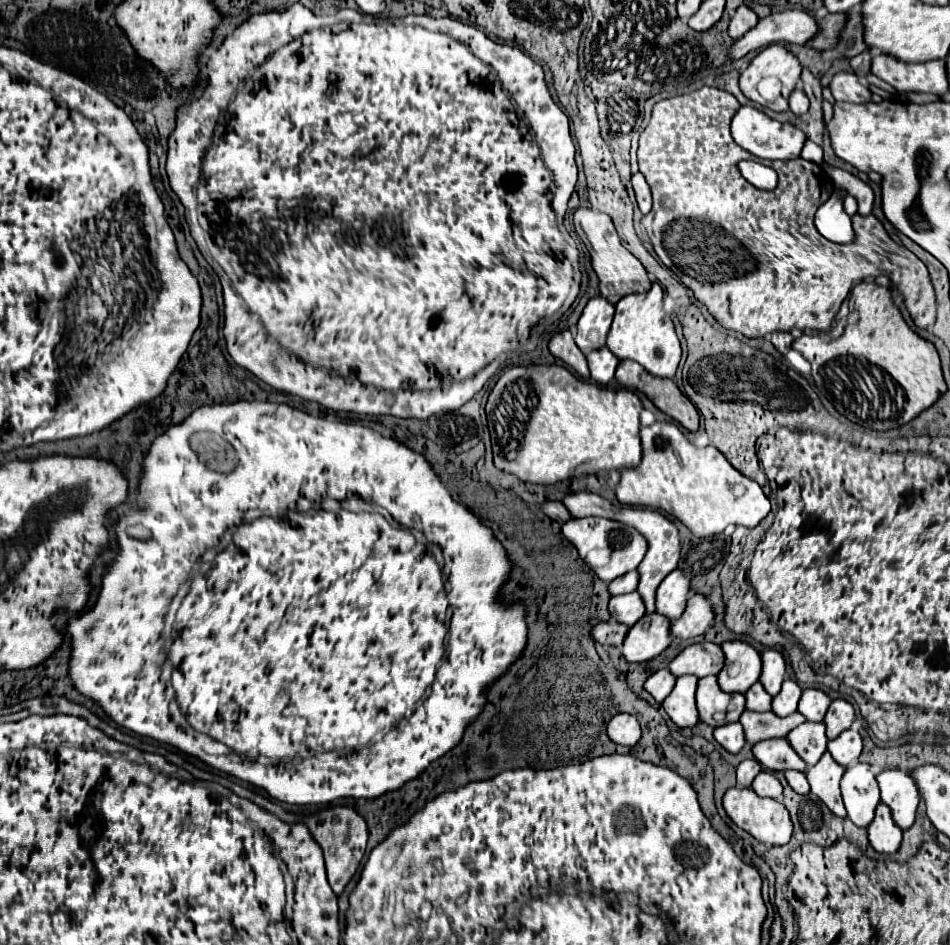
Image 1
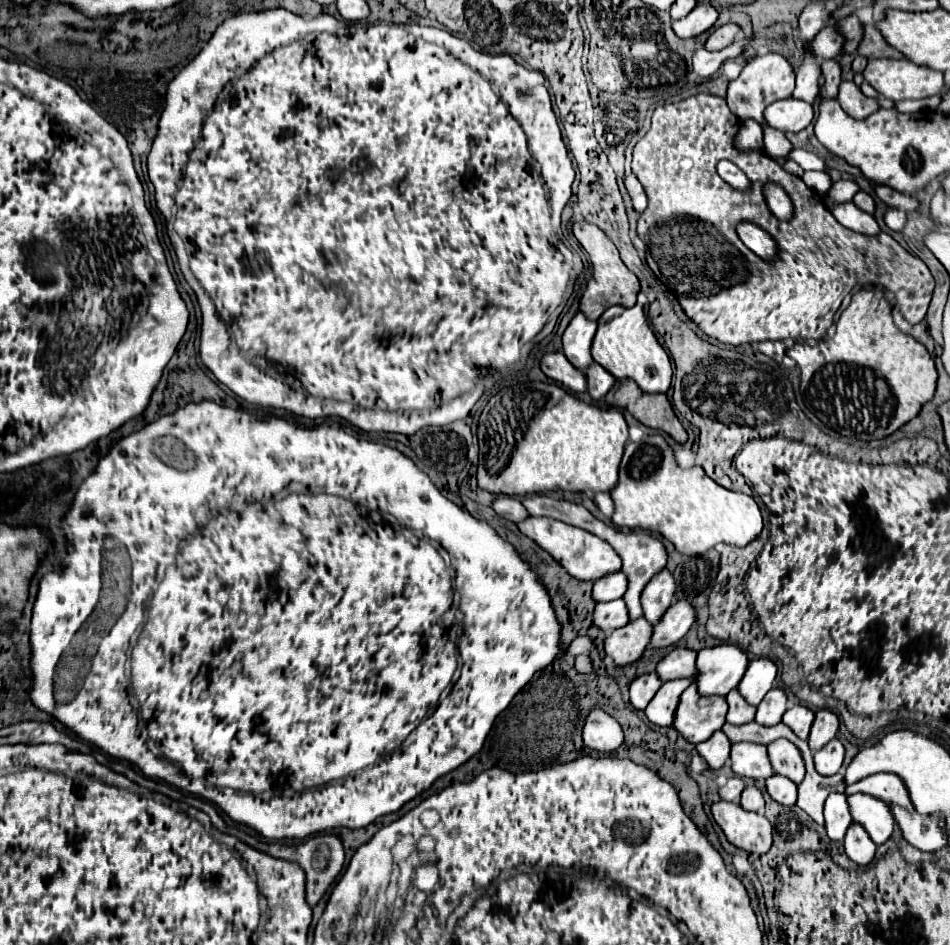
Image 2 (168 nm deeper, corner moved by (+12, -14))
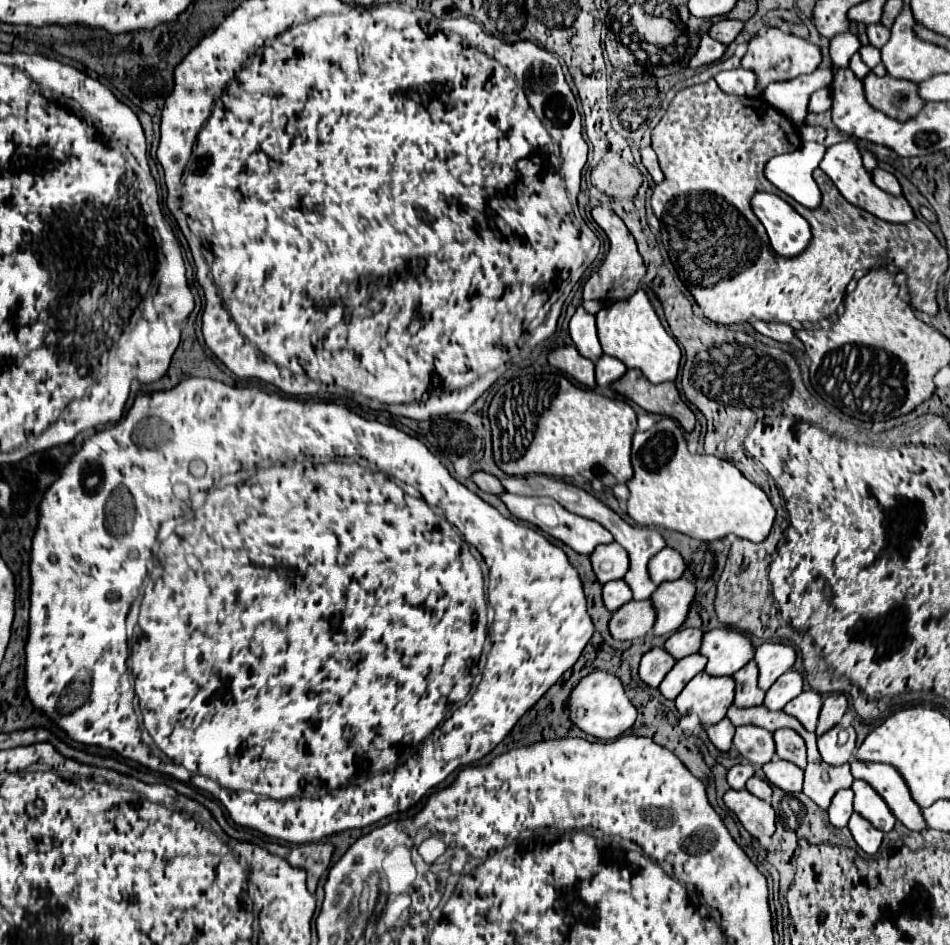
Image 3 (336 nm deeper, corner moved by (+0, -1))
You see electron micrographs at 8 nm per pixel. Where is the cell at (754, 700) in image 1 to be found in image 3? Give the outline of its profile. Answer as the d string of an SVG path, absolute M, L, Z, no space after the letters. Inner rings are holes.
M751 659L741 671L733 675L735 679L735 705L737 707L753 707L761 705L765 699L765 691L757 687L757 665Z

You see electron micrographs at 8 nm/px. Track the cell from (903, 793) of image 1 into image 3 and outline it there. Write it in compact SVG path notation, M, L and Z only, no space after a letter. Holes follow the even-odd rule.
M855 781L853 787L855 791L855 801L853 801L853 809L863 815L867 821L873 823L873 827L881 829L881 831L891 831L893 825L895 825L895 817L893 813L889 811L887 803L873 791L873 787L865 781Z

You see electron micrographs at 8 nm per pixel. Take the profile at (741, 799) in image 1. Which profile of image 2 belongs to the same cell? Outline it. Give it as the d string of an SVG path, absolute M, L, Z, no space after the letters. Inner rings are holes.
M715 802L711 814L727 840L751 854L767 854L773 844L773 826L761 816L743 810L733 802Z

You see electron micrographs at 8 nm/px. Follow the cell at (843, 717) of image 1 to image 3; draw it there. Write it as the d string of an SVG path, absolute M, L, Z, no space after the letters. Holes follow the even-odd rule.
M843 693L827 695L825 701L823 701L823 707L821 707L821 713L819 713L819 723L817 723L815 733L823 735L831 727L835 727L841 721L845 711L847 711L847 699L845 699Z

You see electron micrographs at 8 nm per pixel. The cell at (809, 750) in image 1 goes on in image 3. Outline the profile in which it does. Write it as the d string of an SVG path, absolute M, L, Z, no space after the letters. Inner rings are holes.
M777 729L773 733L775 747L777 747L777 757L795 763L797 767L805 767L807 757L805 757L805 743L803 739L793 731L793 729Z

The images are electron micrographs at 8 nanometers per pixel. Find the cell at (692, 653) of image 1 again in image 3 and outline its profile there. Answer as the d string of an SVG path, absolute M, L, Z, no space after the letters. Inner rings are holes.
M681 627L681 631L675 631L665 641L665 649L667 649L667 653L673 655L673 659L681 659L681 657L687 657L687 655L699 651L701 637L703 637L703 631L699 631L695 627Z

